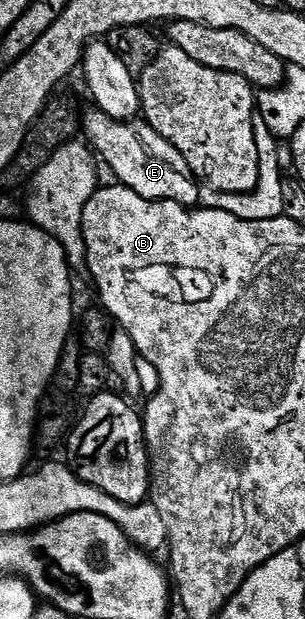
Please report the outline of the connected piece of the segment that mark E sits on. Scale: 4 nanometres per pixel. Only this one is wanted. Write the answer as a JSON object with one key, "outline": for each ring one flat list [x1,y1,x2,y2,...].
{"outline":[[97,108,83,113,80,126,84,138,92,147,93,153,115,174,117,181,127,186,136,196,144,196,153,202,175,202,181,206,197,207,199,183,188,168,186,158,149,126,145,120,117,122]]}

